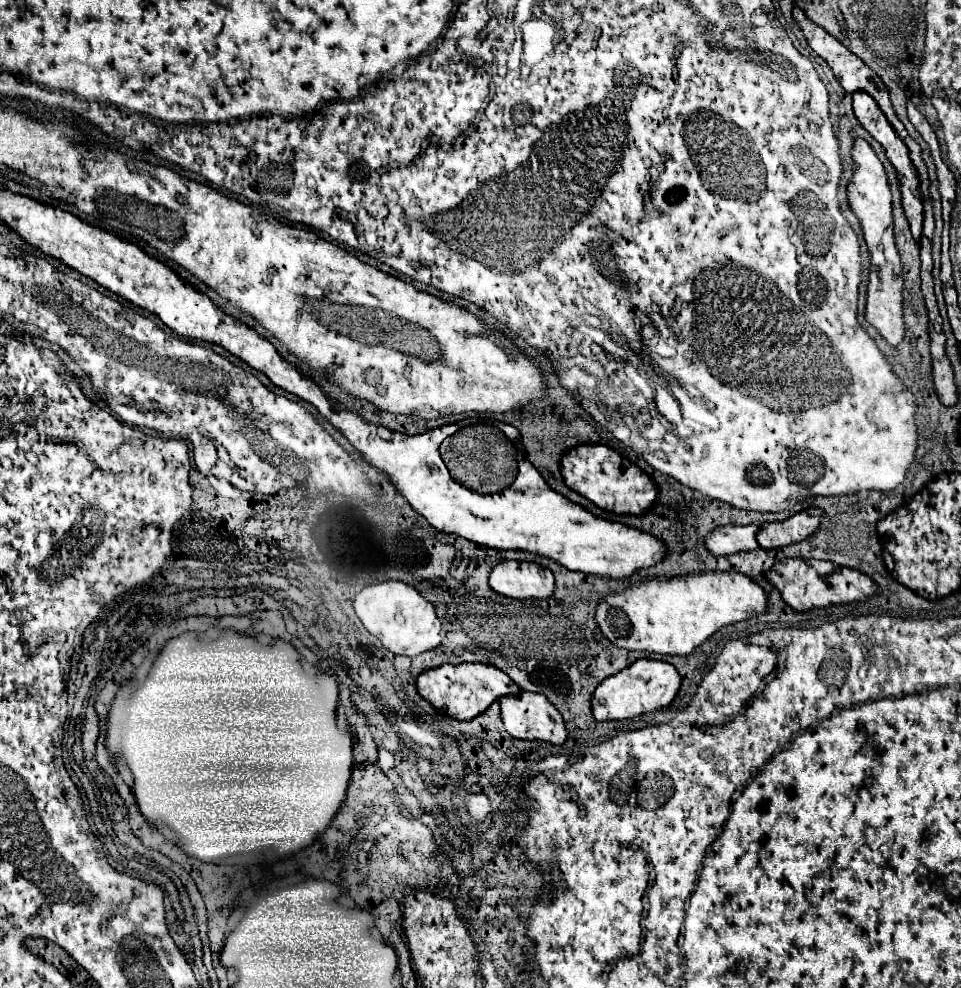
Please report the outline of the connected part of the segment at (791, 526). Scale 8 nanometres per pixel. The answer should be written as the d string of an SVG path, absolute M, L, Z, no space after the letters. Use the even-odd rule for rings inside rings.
M808 507L792 517L788 521L776 521L776 523L762 523L760 531L756 533L756 541L764 549L776 549L784 545L798 543L812 535L812 531L818 529L818 523L822 519L822 511L818 507Z

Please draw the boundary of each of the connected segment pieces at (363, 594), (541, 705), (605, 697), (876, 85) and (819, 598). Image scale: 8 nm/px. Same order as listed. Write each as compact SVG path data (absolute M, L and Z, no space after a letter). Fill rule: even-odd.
M384 581L364 587L354 599L354 611L368 629L370 635L382 641L382 645L394 655L416 657L428 649L440 645L440 619L434 605L426 601L412 585L402 581Z
M520 691L520 695L502 697L500 699L500 717L504 721L504 729L516 739L526 739L526 741L538 739L538 741L548 741L548 743L554 743L554 745L562 745L568 739L568 731L564 727L562 715L540 693Z
M638 659L636 663L628 665L624 671L610 675L604 679L594 695L592 695L592 715L596 721L614 721L614 719L632 719L642 713L650 713L662 709L672 703L680 689L680 675L674 665L666 661L654 659Z
M794 7L792 17L794 17L794 21L798 23L798 27L802 29L802 33L804 33L808 45L830 65L830 69L834 71L834 75L836 75L836 79L840 81L840 85L844 87L844 91L848 91L848 93L866 91L866 93L870 93L870 95L876 99L878 107L882 109L882 113L886 115L886 119L890 121L890 125L894 127L894 131L896 131L896 133L900 135L900 139L906 143L906 147L908 147L908 151L910 151L912 165L914 165L914 169L916 169L916 173L918 173L918 179L920 179L920 191L922 191L922 195L926 195L926 193L928 193L928 173L926 173L926 165L924 165L924 161L922 161L922 157L920 157L920 145L908 135L908 131L904 129L904 125L902 125L900 119L896 117L896 113L894 113L894 109L892 109L892 105L890 105L890 99L888 99L888 89L886 89L886 85L880 81L880 77L878 77L870 67L866 67L862 59L858 59L854 53L850 53L838 39L834 39L830 33L826 33L820 25L812 23L812 21L804 15L804 11L802 11L800 7Z
M782 559L780 563L774 563L774 567L764 573L764 577L780 591L784 603L794 611L808 611L832 603L860 601L878 593L876 583L868 575L860 575L860 571L836 567L836 563L824 563L818 559Z

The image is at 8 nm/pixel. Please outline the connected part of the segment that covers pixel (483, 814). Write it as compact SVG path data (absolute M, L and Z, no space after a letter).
M472 793L472 795L466 795L464 797L464 805L470 813L470 817L474 819L476 825L482 825L484 819L490 815L488 809L490 809L490 799L484 795L484 793Z

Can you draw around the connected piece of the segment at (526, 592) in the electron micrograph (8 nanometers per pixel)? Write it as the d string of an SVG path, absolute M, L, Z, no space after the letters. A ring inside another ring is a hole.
M500 561L490 571L490 587L506 597L550 597L554 593L554 575L548 567L528 561Z

